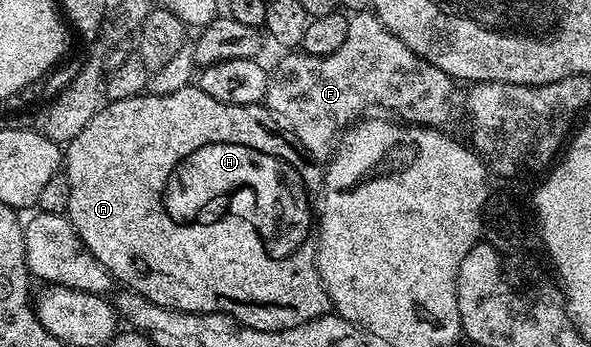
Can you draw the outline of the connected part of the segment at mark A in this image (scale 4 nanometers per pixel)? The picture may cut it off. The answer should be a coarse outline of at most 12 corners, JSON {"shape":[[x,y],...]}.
{"shape":[[194,84],[107,101],[64,150],[66,214],[125,289],[261,330],[331,309],[318,244],[178,228],[188,150],[296,160],[265,105]]}

